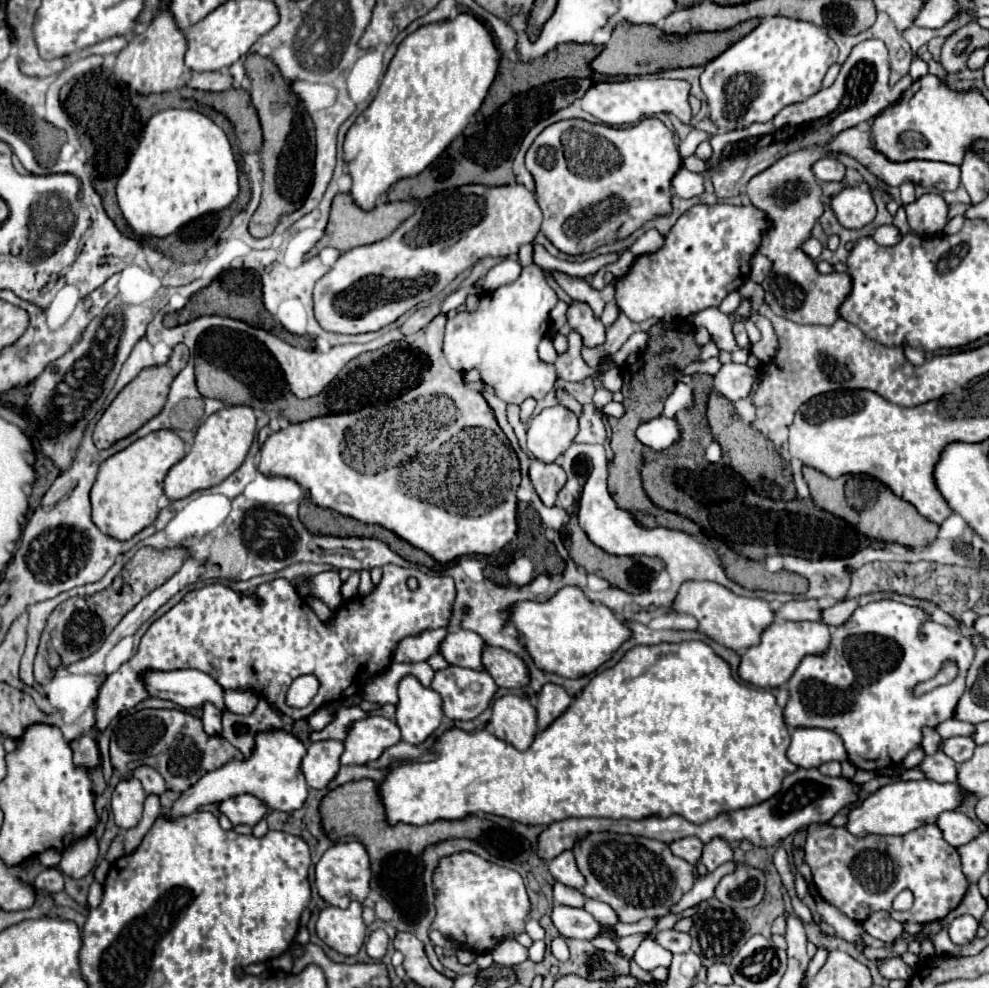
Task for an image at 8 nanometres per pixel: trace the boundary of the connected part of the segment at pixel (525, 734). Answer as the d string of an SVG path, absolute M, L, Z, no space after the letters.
M506 694L492 704L492 716L488 730L504 742L510 742L518 750L524 750L532 744L536 726L536 708L526 696Z

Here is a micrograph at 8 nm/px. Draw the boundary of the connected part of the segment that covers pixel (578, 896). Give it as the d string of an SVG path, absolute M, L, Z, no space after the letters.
M554 882L554 888L552 888L552 894L554 894L554 902L558 904L564 904L564 906L574 906L574 908L582 908L584 906L584 896L580 890L574 890L570 886L564 886L560 882Z

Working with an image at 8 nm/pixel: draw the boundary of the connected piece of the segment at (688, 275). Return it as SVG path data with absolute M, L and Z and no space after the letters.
M714 204L714 206L692 206L684 212L672 230L664 236L662 248L652 254L642 254L634 260L630 270L614 278L616 288L616 304L618 308L634 322L642 322L648 318L658 318L662 322L682 320L692 312L720 306L726 294L738 290L750 274L750 258L758 250L762 232L768 228L768 220L762 212L754 210L754 206L730 206L730 204Z

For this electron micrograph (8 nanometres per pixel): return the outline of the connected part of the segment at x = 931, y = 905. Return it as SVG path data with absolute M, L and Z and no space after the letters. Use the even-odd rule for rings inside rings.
M810 824L804 850L804 860L812 868L812 880L820 896L858 922L864 922L876 910L890 912L898 922L926 924L942 920L960 904L968 888L966 876L960 870L958 850L944 842L942 832L934 824L920 826L904 836L864 838L856 838L844 828ZM904 888L914 892L914 906L908 912L896 912L892 902Z

